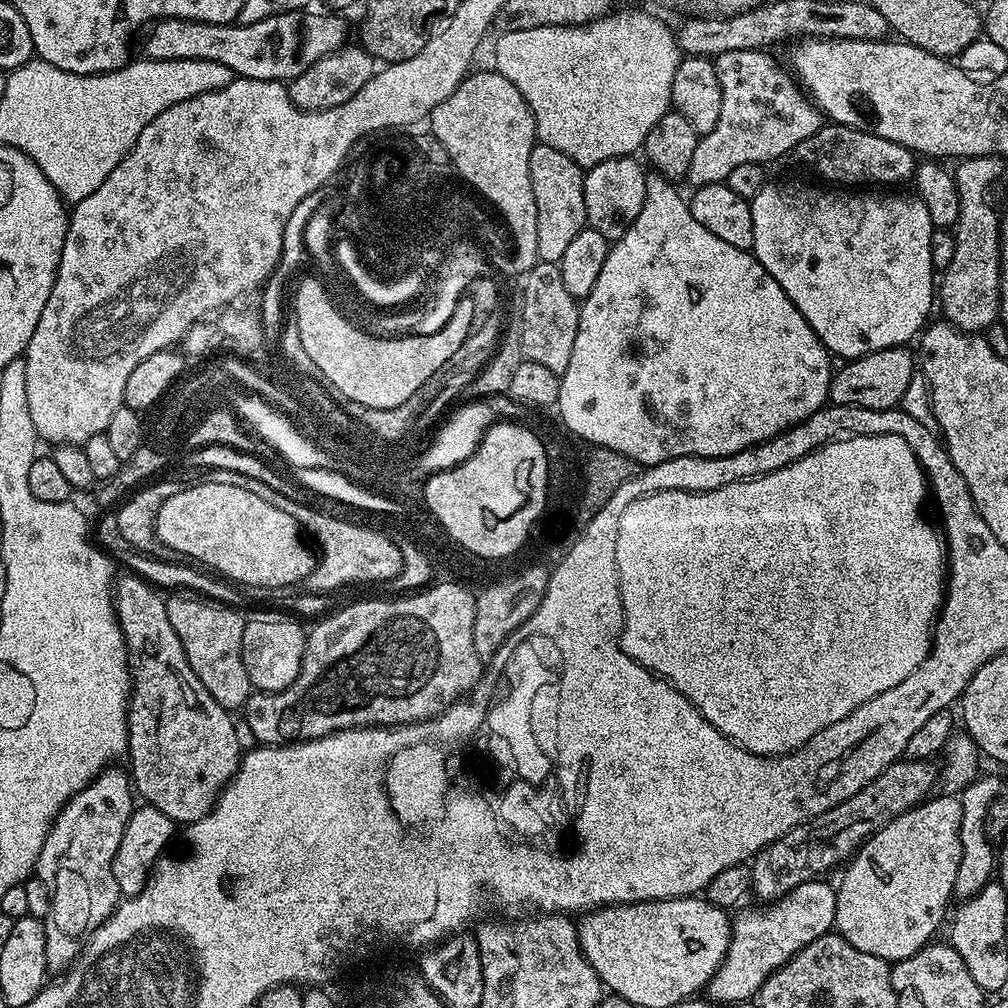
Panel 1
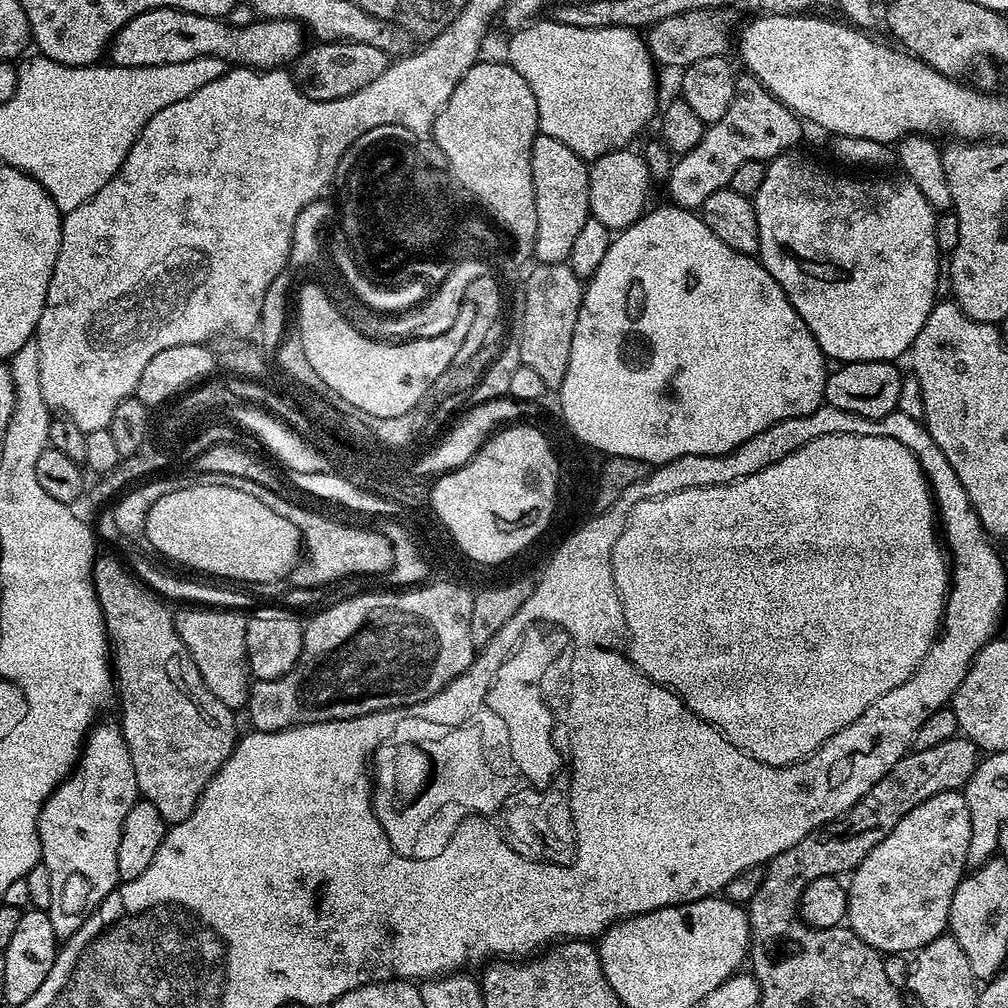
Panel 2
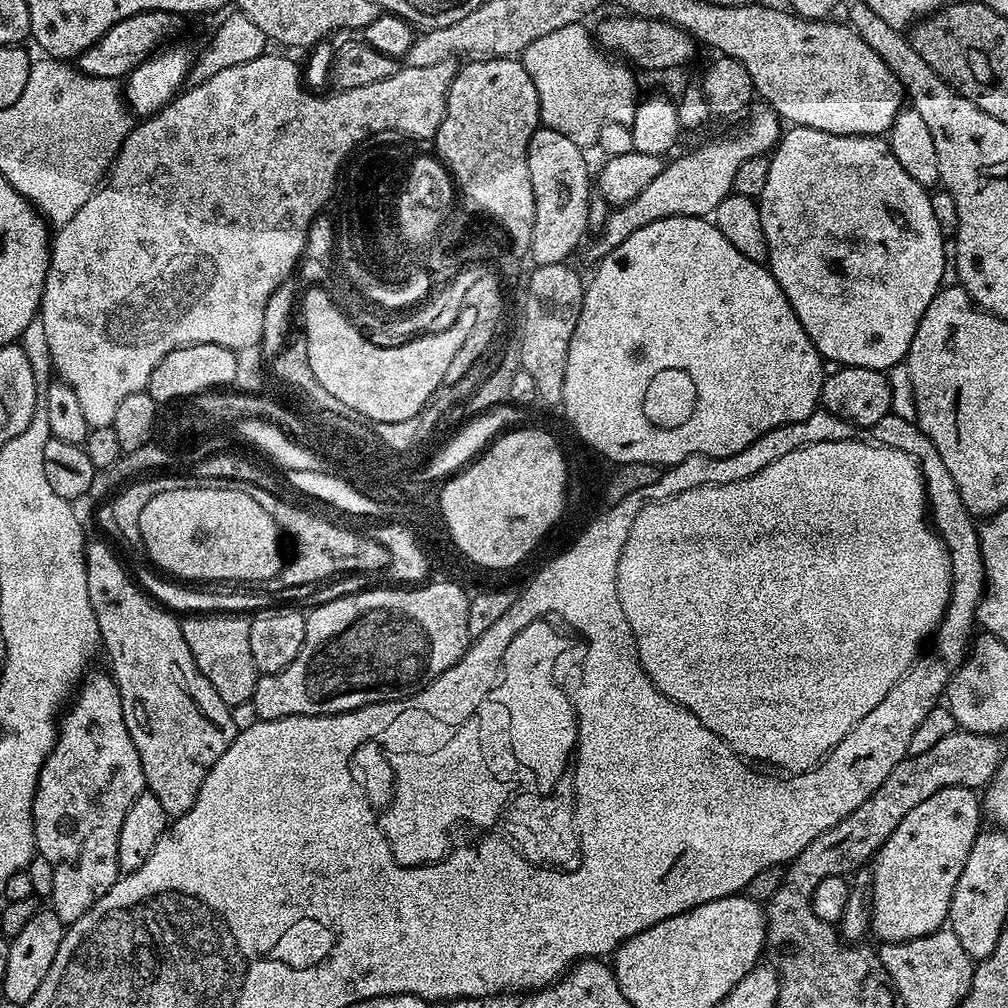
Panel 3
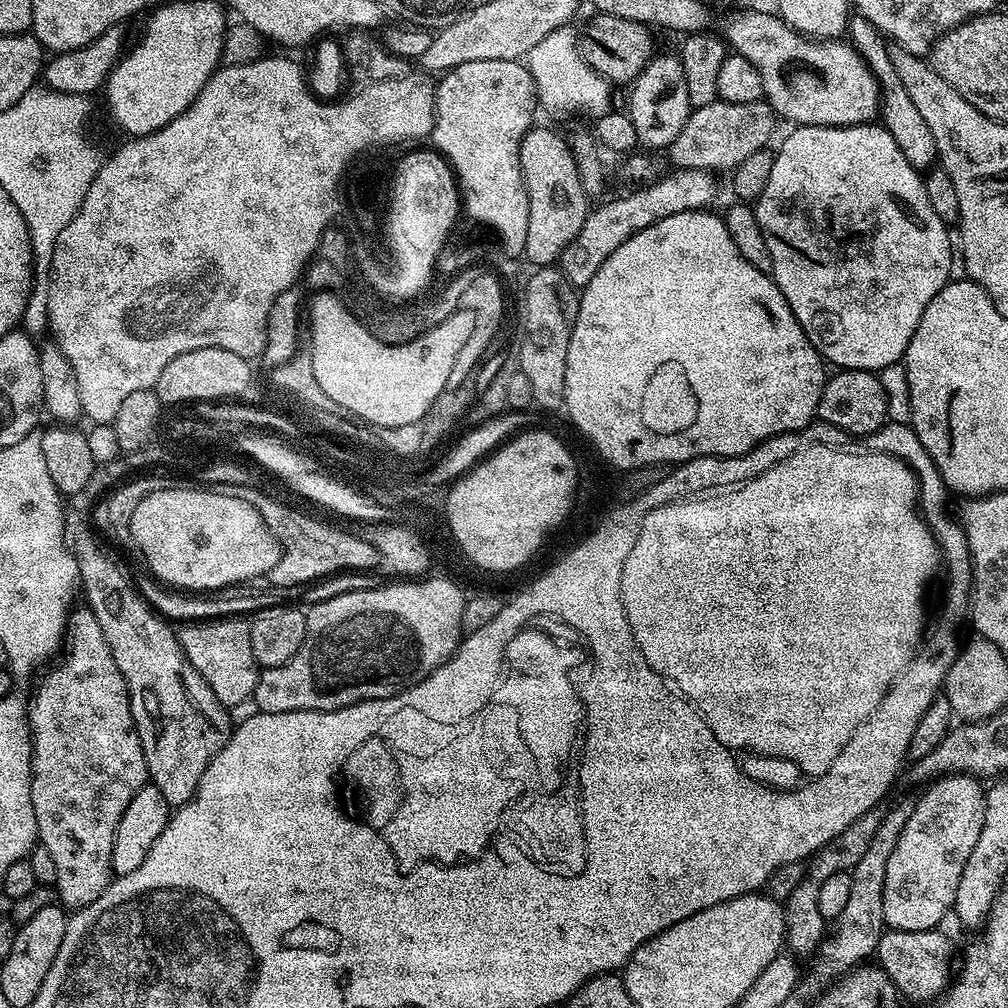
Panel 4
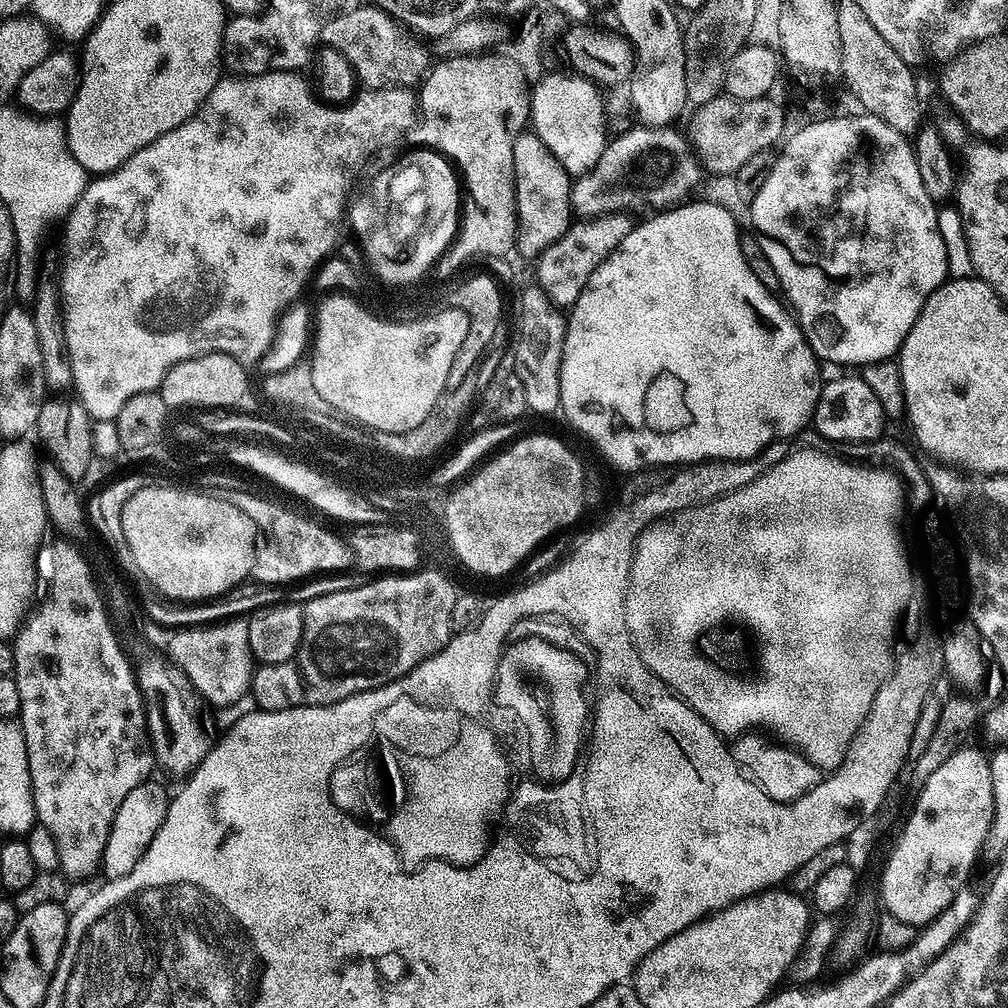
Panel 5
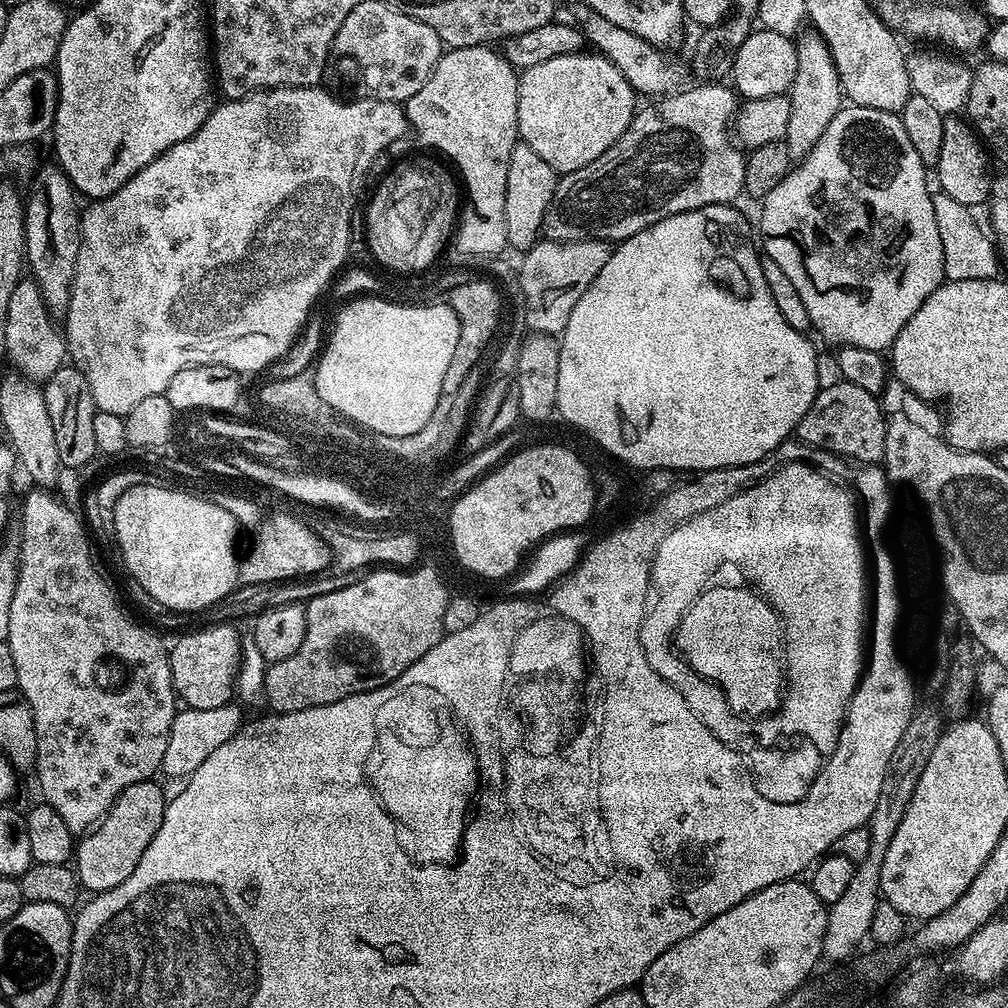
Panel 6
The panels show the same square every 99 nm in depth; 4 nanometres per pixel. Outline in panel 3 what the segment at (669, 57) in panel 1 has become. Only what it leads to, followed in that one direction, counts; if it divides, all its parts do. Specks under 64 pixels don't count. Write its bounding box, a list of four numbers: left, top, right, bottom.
[522,23,636,149]

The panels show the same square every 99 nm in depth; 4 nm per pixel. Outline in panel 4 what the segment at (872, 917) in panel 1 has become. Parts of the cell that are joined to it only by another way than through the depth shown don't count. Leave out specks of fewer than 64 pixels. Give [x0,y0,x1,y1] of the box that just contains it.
[884,774,985,932]

